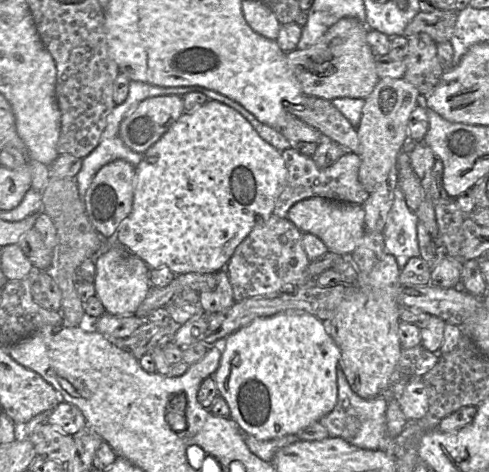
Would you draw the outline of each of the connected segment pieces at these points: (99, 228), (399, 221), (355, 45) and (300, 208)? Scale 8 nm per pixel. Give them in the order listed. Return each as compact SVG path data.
M115 160L99 169L84 197L88 218L96 231L105 239L115 237L121 222L132 209L135 167L125 160Z
M397 186L383 237L386 253L396 258L400 271L410 258L420 256L417 225L416 212L408 207L403 191Z
M345 17L332 25L317 43L307 49L295 49L286 53L287 63L299 82L302 92L331 101L335 98L366 99L379 81L375 66L375 55L367 42L368 28L356 18Z
M310 197L293 204L287 218L302 232L311 233L320 238L328 251L339 255L351 255L363 238L365 211L361 205L331 201L319 197Z

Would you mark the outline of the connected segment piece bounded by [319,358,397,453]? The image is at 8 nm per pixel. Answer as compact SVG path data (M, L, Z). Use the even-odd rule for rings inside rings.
M340 358L337 363L337 388L338 396L337 403L333 410L327 415L323 416L319 422L327 429L329 436L340 437L348 443L362 449L381 450L391 452L397 446L397 438L390 438L386 432L386 411L388 401L382 395L377 395L370 399L363 399L353 392L346 376L341 368Z

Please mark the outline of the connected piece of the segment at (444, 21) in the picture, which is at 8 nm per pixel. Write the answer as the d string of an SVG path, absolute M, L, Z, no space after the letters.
M437 9L433 12L420 11L406 26L403 36L408 38L417 33L426 33L436 43L450 42L458 12L460 11L455 9Z

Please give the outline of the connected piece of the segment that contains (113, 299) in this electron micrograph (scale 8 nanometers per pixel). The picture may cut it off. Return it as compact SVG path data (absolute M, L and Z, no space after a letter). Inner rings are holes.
M114 246L94 260L96 276L95 295L105 311L113 315L133 315L145 299L151 286L149 267L146 263L123 246Z

